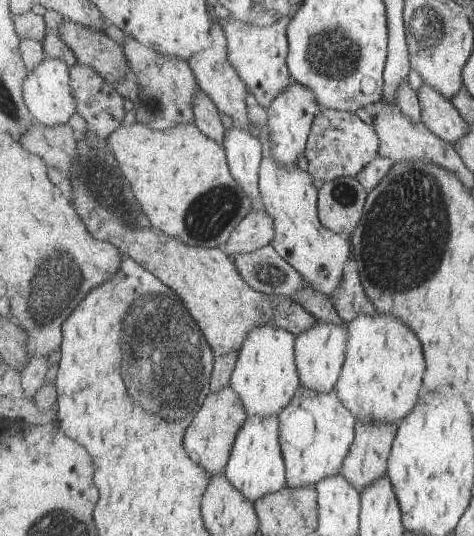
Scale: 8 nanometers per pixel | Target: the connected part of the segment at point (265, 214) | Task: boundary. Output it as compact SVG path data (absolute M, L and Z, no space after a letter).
M263 207L254 208L234 230L224 250L232 258L238 253L251 253L270 245L275 234L272 215Z

